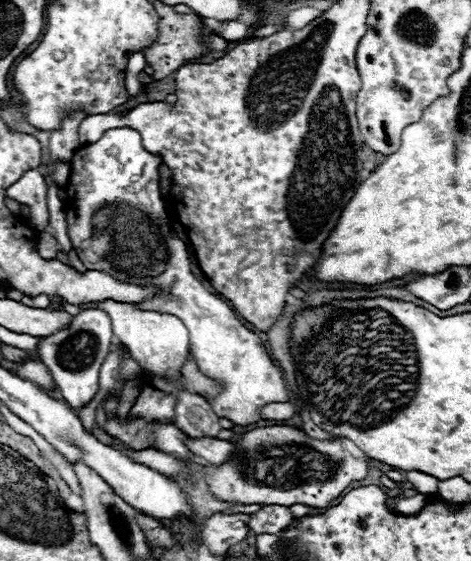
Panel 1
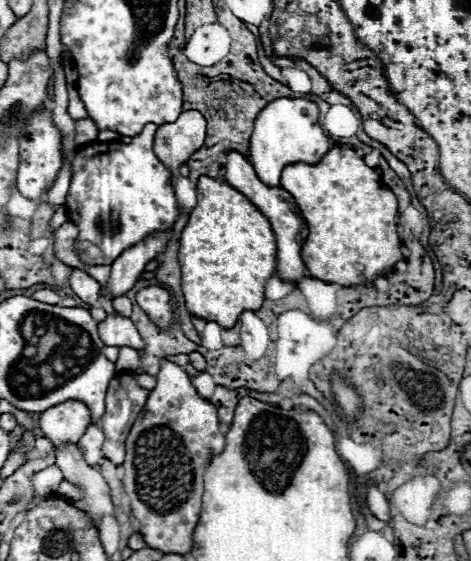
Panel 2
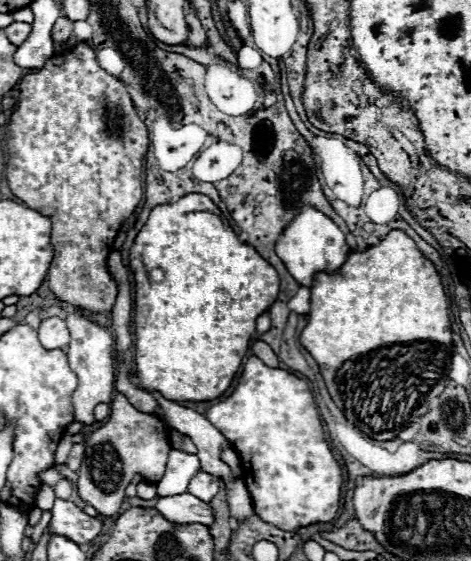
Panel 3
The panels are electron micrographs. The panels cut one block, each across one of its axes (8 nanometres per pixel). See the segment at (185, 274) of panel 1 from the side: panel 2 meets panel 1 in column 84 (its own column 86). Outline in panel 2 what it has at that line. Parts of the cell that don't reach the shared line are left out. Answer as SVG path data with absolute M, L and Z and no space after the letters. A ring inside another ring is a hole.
M146 124L144 130L132 138L130 144L122 142L94 142L76 150L72 162L72 182L66 194L66 210L68 220L78 226L76 238L76 252L86 266L108 266L112 264L124 250L136 246L138 242L146 240L154 232L166 232L174 226L180 216L180 208L176 202L174 186L172 186L172 172L164 162L158 160L154 154L154 132L156 124ZM80 242L94 250L80 250Z

